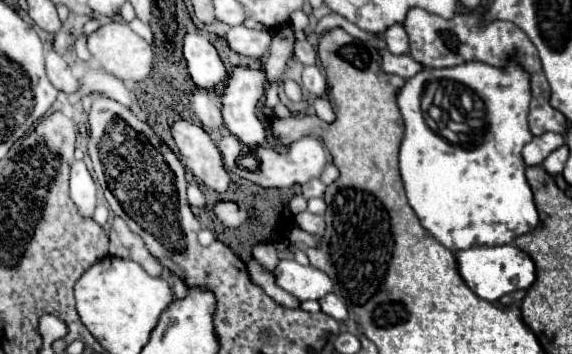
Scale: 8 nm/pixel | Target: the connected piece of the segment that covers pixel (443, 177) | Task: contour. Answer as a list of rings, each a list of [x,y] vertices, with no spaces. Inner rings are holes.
[[[509,59],[509,61],[507,61],[507,63],[505,63],[505,67],[493,67],[493,65],[487,65],[487,63],[481,63],[481,61],[469,61],[469,63],[463,63],[463,65],[461,65],[461,67],[445,67],[445,69],[431,69],[431,67],[427,67],[427,69],[423,69],[423,71],[421,71],[421,73],[419,73],[419,75],[415,75],[415,77],[413,77],[413,79],[409,79],[409,81],[407,81],[407,83],[405,83],[405,85],[403,85],[403,89],[401,89],[401,91],[399,91],[399,97],[397,97],[397,103],[399,103],[399,109],[401,109],[401,116],[402,116],[402,117],[403,117],[403,119],[405,119],[405,135],[403,135],[403,139],[402,139],[402,141],[401,141],[401,145],[400,145],[400,148],[399,148],[399,172],[400,172],[400,175],[401,175],[401,180],[402,180],[402,183],[405,183],[405,191],[407,191],[407,197],[409,197],[409,205],[411,205],[411,207],[413,207],[413,211],[415,211],[415,213],[417,213],[417,217],[419,217],[419,221],[421,221],[421,225],[423,225],[423,227],[425,227],[425,229],[427,229],[427,231],[429,231],[429,233],[431,233],[431,235],[433,235],[433,237],[435,237],[435,239],[437,239],[437,241],[439,241],[439,243],[441,243],[441,245],[445,245],[445,247],[447,247],[447,249],[451,249],[451,251],[453,251],[453,253],[455,253],[455,251],[463,251],[463,249],[471,249],[471,247],[477,247],[477,245],[489,245],[489,247],[493,247],[493,245],[509,245],[509,243],[513,243],[513,241],[515,241],[515,239],[517,239],[517,237],[519,237],[519,235],[523,235],[523,233],[529,233],[529,231],[531,231],[531,229],[533,229],[533,227],[535,227],[535,225],[537,225],[537,223],[539,223],[539,213],[537,213],[537,207],[535,207],[535,201],[533,201],[533,191],[531,191],[531,187],[529,187],[529,183],[527,183],[527,177],[525,177],[525,167],[527,167],[527,165],[525,165],[525,161],[523,161],[523,157],[521,157],[521,149],[523,149],[523,145],[525,145],[525,143],[529,143],[529,141],[531,141],[531,139],[533,139],[533,135],[531,135],[531,131],[529,131],[529,127],[527,127],[527,113],[529,113],[529,101],[531,101],[531,79],[529,79],[529,73],[527,73],[527,71],[525,71],[525,69],[523,69],[523,67],[521,67],[521,63],[519,63],[519,61],[517,61],[517,59]],[[431,81],[443,81],[443,83],[451,83],[451,85],[449,85],[449,87],[447,87],[447,93],[449,93],[449,101],[451,101],[451,109],[449,109],[449,113],[451,113],[451,117],[453,117],[453,111],[455,111],[455,113],[459,113],[459,115],[461,115],[461,121],[453,121],[453,123],[461,123],[461,125],[451,125],[451,129],[453,129],[453,127],[455,127],[455,129],[457,129],[457,131],[455,131],[455,133],[457,133],[457,135],[459,135],[459,143],[449,143],[449,141],[447,141],[447,139],[443,139],[443,137],[441,137],[441,135],[437,135],[437,133],[433,133],[433,131],[431,131],[431,129],[429,129],[429,125],[427,125],[427,123],[425,123],[425,119],[423,119],[423,111],[421,111],[421,107],[419,107],[419,105],[421,105],[421,95],[423,95],[423,89],[425,89],[425,87],[427,87],[427,85],[429,85],[429,83],[431,83]],[[479,117],[481,117],[481,143],[479,143],[479,145],[473,145],[473,143],[475,143],[475,139],[477,139],[477,137],[479,137],[479,135],[475,135],[475,133],[477,133],[477,131],[479,131]]]

